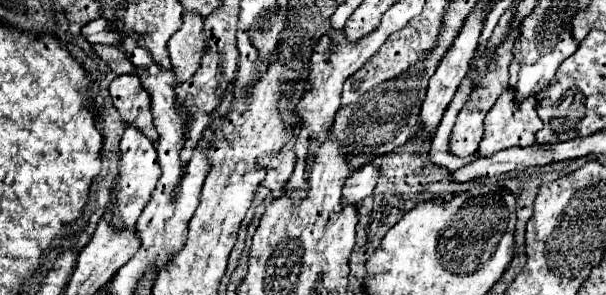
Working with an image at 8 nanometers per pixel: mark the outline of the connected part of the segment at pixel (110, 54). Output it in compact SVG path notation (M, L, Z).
M97 44L97 46L93 46L93 50L95 50L95 54L97 54L99 58L103 58L103 62L109 64L109 68L111 68L117 76L129 74L129 72L133 70L133 64L131 64L131 60L127 58L127 54L123 52L123 48Z

